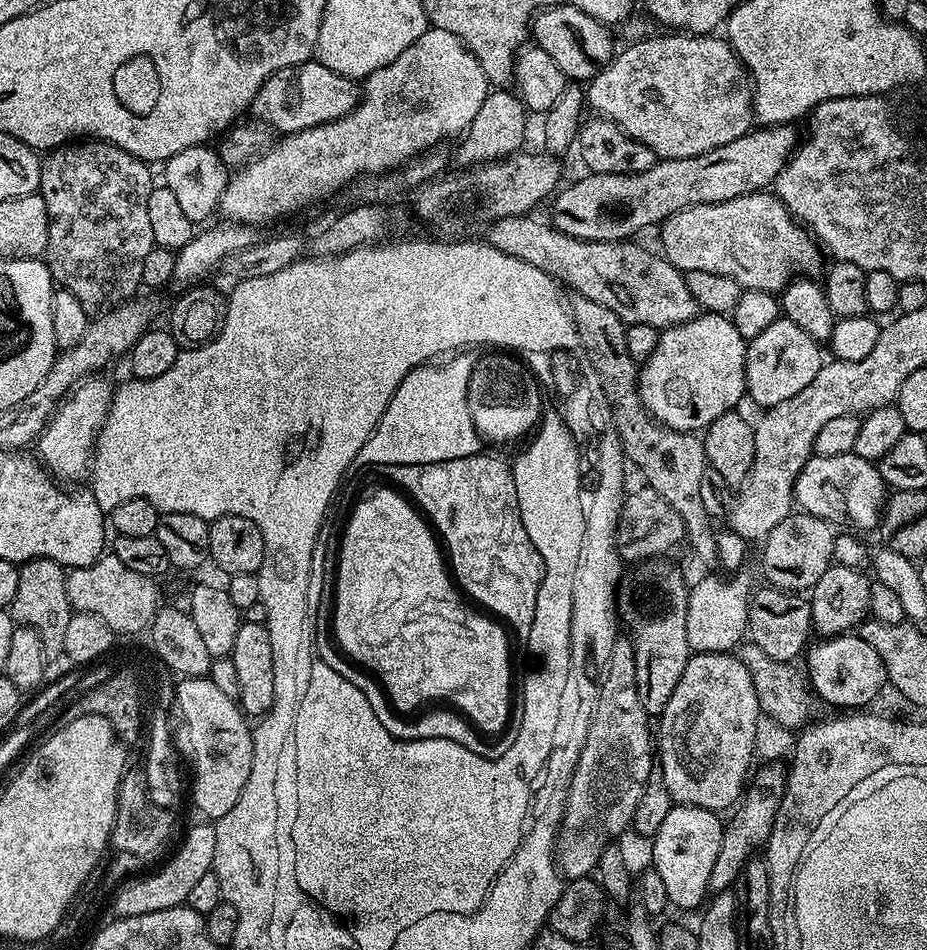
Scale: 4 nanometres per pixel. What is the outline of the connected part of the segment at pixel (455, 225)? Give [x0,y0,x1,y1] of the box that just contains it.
[414,150,562,238]

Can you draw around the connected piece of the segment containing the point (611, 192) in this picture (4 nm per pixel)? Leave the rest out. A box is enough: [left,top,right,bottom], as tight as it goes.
[550,124,798,242]

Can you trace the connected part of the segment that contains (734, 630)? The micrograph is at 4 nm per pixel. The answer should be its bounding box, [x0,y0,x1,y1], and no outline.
[686,570,754,653]

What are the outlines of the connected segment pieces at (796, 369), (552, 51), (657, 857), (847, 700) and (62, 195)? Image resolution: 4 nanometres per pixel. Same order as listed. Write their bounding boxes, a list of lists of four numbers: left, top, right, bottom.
[[744,319,822,410],[530,2,614,82],[651,804,725,908],[807,634,888,710],[38,138,156,314]]

